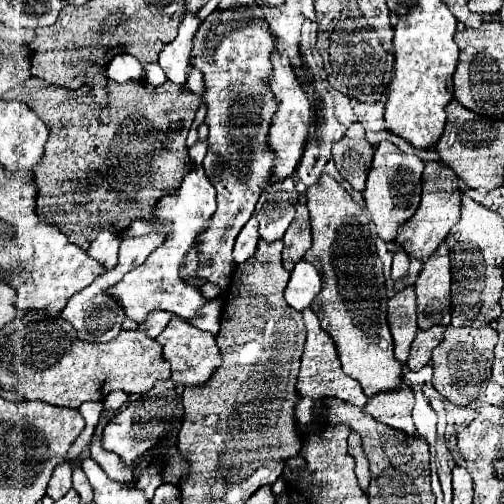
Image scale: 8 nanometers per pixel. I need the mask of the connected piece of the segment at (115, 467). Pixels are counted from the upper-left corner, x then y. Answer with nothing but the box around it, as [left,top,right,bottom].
[90,438,134,484]

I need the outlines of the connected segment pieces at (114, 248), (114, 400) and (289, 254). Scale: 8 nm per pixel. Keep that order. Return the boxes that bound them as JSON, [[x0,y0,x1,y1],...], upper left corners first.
[[86,230,120,268],[104,392,128,418],[282,204,310,270]]

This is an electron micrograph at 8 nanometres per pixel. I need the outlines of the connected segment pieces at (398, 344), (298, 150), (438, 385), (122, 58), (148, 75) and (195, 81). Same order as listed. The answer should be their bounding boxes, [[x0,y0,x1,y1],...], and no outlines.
[[388,286,418,364],[268,50,314,178],[432,324,498,406],[108,54,142,82],[144,64,166,84],[186,66,202,96]]

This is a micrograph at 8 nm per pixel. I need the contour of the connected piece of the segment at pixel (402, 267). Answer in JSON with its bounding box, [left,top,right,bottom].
[392,250,410,278]

